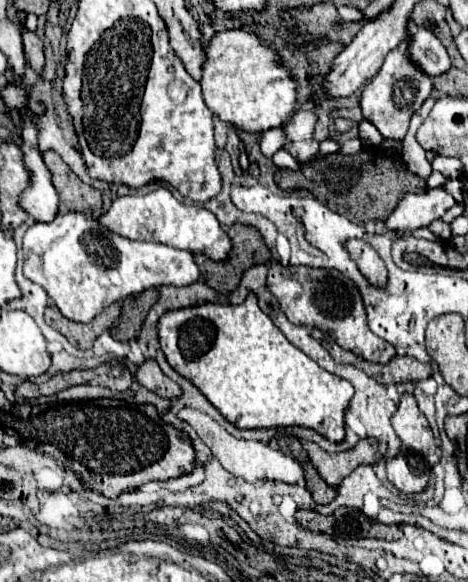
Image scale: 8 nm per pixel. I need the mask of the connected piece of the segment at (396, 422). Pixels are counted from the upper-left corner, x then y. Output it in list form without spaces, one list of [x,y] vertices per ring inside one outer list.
[[[402,393],[398,409],[392,415],[392,427],[394,427],[396,435],[400,437],[402,447],[400,447],[398,455],[386,463],[388,481],[394,487],[398,487],[402,493],[420,493],[422,489],[428,487],[432,465],[436,465],[440,461],[440,447],[434,439],[434,433],[426,421],[426,417],[418,409],[418,403],[412,393]]]

